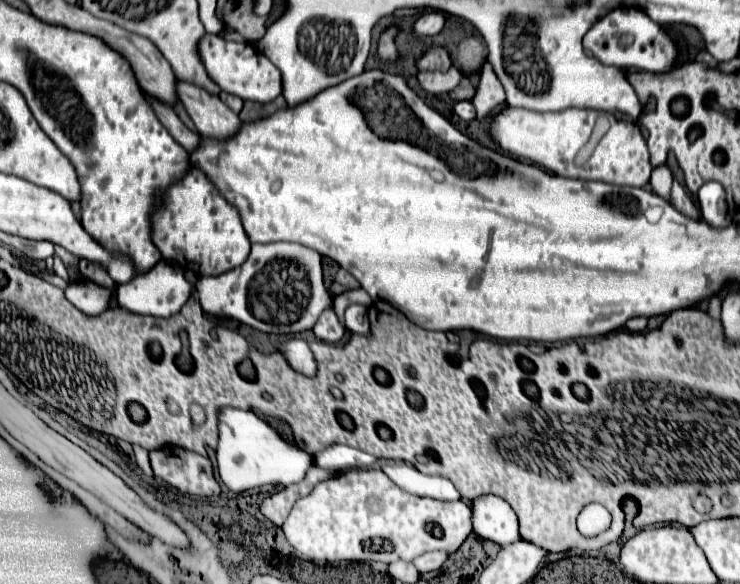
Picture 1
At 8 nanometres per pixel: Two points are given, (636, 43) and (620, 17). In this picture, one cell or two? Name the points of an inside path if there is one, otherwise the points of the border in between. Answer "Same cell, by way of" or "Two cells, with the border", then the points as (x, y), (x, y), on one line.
Same cell, by way of (641, 37)

